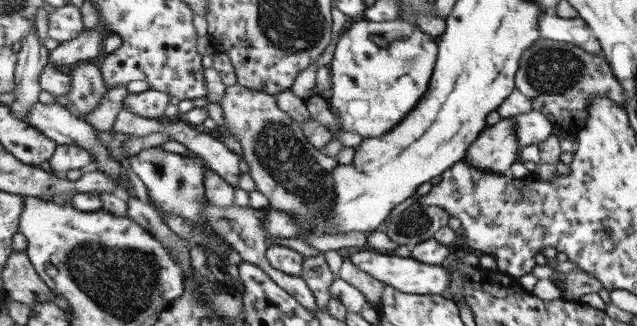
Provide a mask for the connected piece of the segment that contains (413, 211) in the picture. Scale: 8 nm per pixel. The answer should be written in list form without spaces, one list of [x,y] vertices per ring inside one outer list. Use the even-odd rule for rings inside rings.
[[[411,204],[401,216],[385,224],[385,232],[393,243],[412,248],[419,243],[433,239],[443,227],[449,225],[449,212],[437,205]]]

